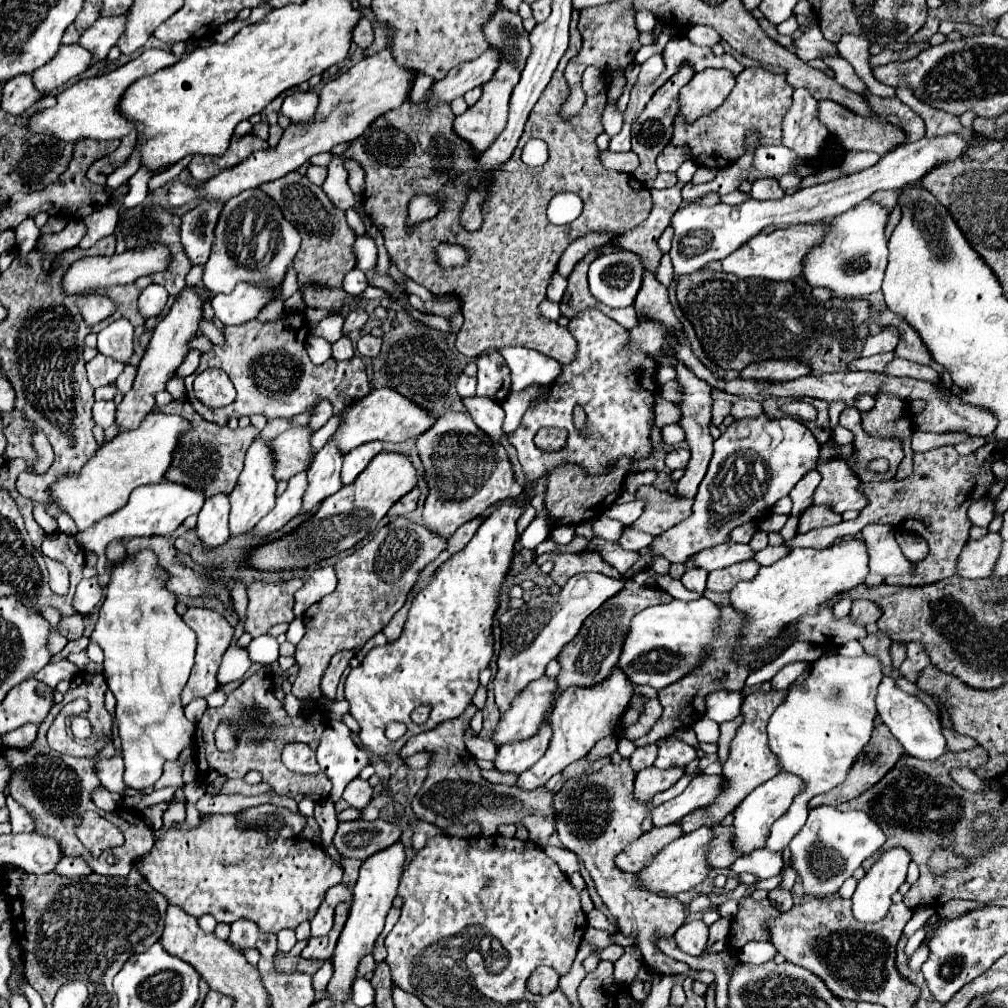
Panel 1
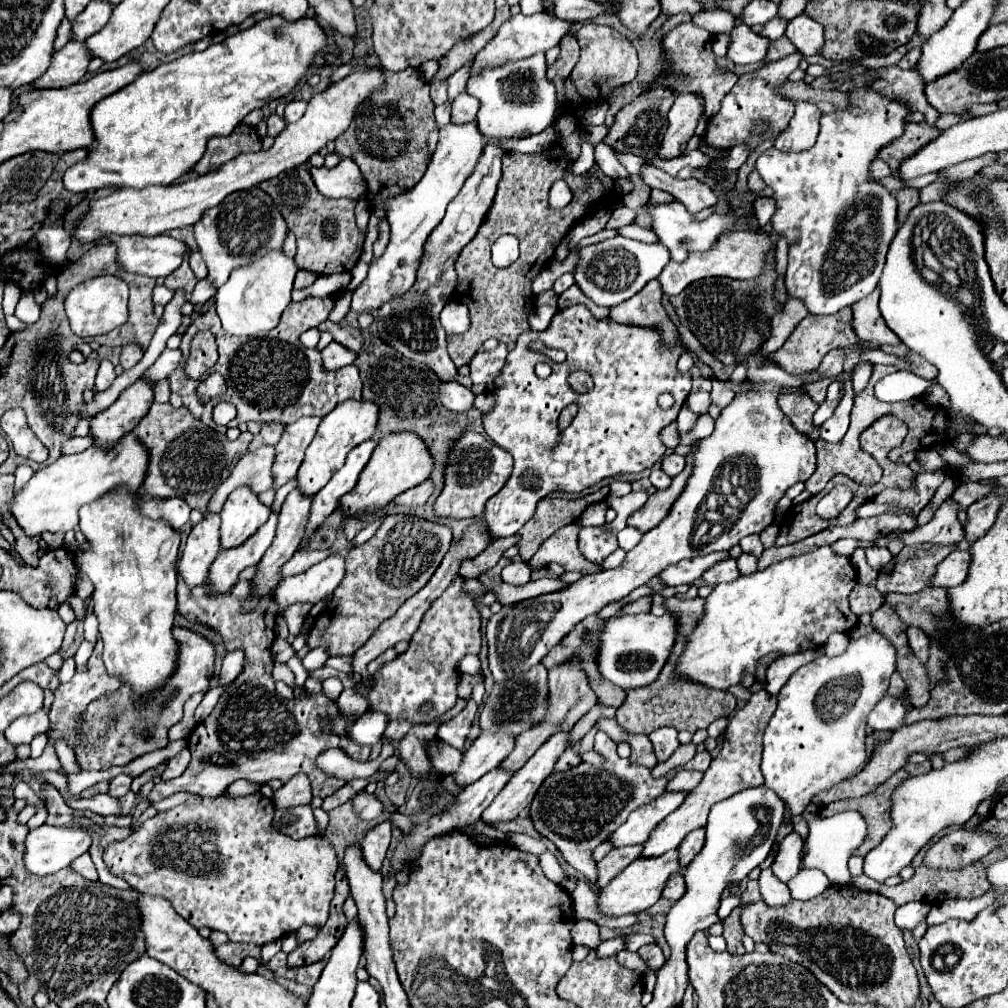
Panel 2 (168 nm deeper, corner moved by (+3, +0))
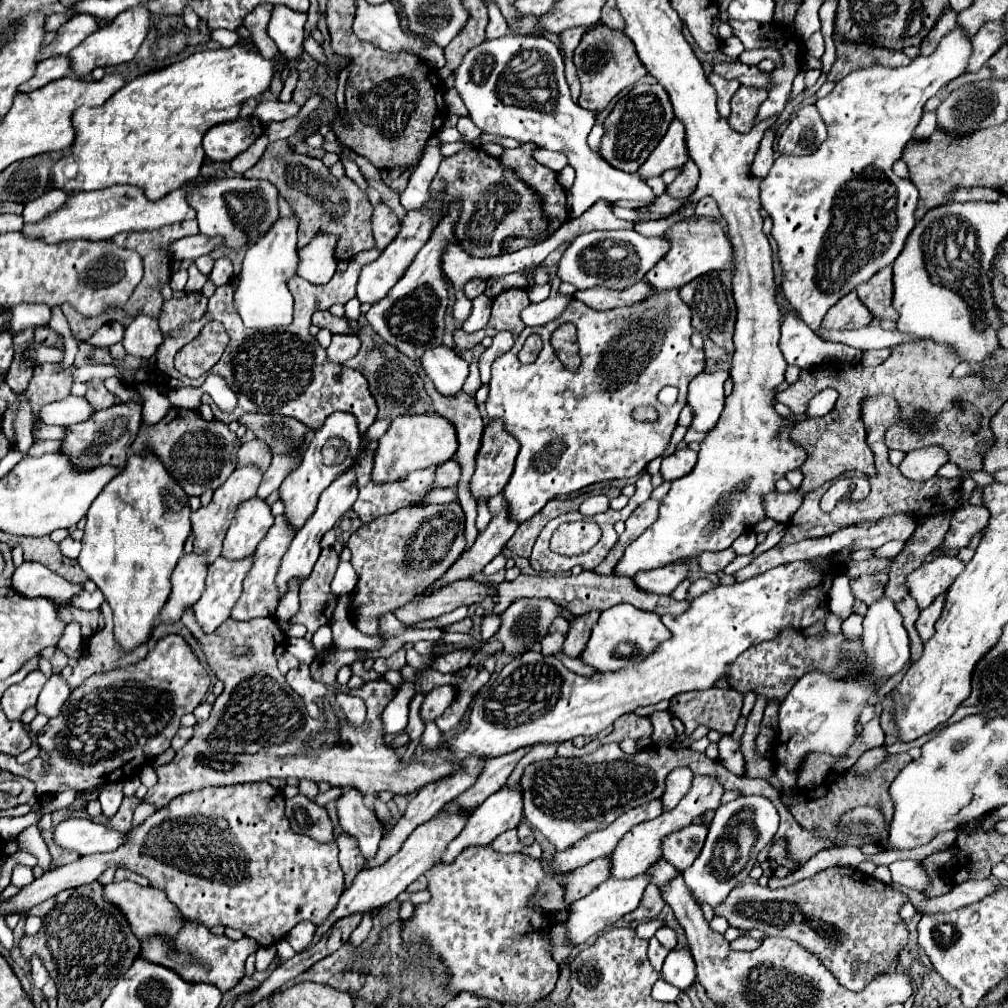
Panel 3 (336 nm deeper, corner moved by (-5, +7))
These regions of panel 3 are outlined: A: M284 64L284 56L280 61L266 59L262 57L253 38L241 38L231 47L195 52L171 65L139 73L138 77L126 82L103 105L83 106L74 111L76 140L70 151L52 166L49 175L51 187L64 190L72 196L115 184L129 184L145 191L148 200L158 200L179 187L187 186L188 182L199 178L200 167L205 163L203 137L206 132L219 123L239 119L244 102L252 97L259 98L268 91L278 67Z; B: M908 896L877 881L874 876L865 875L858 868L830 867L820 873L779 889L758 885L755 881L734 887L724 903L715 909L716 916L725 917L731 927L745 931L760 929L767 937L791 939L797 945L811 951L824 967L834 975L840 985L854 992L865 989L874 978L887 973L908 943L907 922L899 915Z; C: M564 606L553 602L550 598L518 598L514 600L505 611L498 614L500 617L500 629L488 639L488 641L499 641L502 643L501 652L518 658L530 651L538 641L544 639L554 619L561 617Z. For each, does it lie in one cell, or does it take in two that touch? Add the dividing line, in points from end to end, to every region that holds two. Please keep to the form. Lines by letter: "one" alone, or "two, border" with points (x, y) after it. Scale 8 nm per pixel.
A: one
B: one
C: one

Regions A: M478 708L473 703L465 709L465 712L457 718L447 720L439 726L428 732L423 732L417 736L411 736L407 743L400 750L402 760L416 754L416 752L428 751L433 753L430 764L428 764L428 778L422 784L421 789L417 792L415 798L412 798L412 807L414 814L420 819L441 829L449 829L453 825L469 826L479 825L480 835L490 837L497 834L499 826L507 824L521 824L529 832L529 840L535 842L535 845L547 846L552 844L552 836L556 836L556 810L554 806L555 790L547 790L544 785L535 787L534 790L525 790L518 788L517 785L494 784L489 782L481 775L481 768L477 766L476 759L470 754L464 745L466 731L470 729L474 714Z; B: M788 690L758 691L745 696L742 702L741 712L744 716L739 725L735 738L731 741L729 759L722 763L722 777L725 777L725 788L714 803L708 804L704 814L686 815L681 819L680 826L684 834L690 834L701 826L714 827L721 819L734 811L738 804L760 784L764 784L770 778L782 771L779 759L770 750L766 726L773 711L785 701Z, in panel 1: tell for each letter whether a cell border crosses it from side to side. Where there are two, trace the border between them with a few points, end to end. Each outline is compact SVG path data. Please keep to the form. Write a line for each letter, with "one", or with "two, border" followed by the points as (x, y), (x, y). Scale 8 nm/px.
A: one
B: one

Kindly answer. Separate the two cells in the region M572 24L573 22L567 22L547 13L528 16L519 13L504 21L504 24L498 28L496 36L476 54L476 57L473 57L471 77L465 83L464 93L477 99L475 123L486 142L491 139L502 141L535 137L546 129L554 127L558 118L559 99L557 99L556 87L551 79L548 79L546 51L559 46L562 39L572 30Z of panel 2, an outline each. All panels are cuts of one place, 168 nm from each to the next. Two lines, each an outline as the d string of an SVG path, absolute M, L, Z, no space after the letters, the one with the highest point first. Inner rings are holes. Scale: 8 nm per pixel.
M537 13L528 16L524 14L516 14L510 19L504 21L496 33L496 36L488 42L485 48L480 50L476 57L473 57L474 63L471 70L471 75L481 70L481 67L493 67L501 65L503 62L516 61L516 59L526 58L544 52L559 46L572 30L573 22L567 22L555 16L550 16L547 13Z
M542 51L498 66L481 67L466 81L464 93L477 99L475 123L486 142L535 137L553 128L558 118L557 90L548 79L546 53Z

